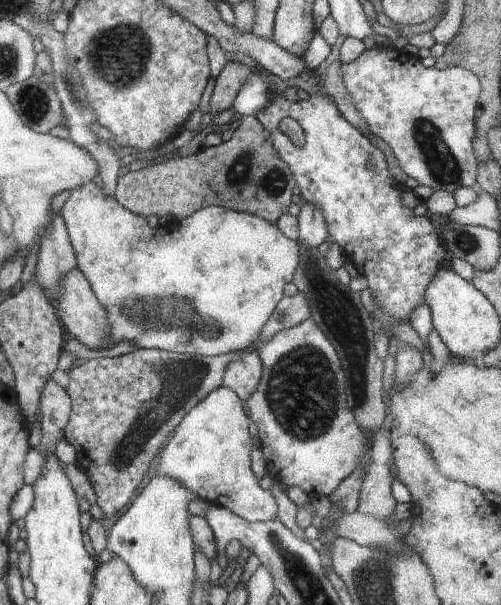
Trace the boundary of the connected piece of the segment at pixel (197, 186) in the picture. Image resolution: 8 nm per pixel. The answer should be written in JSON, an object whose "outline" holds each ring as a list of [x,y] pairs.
{"outline":[[[242,116],[238,122],[231,139],[215,147],[202,147],[193,155],[129,171],[117,181],[113,197],[131,213],[144,218],[157,215],[161,222],[166,221],[167,215],[173,215],[176,221],[185,219],[199,207],[209,205],[277,223],[291,205],[296,184],[291,167],[277,155],[271,133],[255,116]]]}

